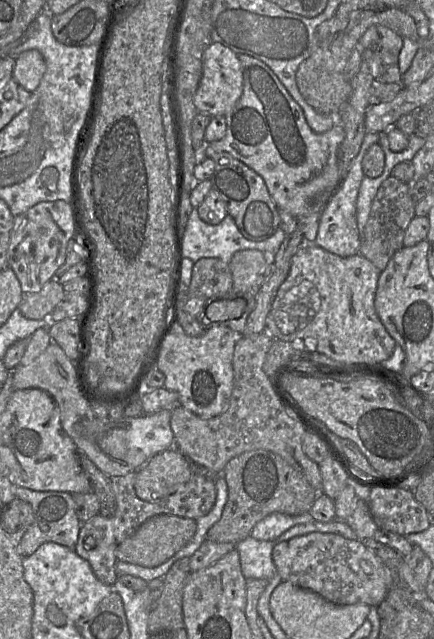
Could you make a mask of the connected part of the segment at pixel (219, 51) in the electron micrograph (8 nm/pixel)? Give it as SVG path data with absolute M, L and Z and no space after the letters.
M212 42L203 53L202 77L194 96L199 113L211 117L225 116L238 102L243 92L243 73L237 54L221 43Z

